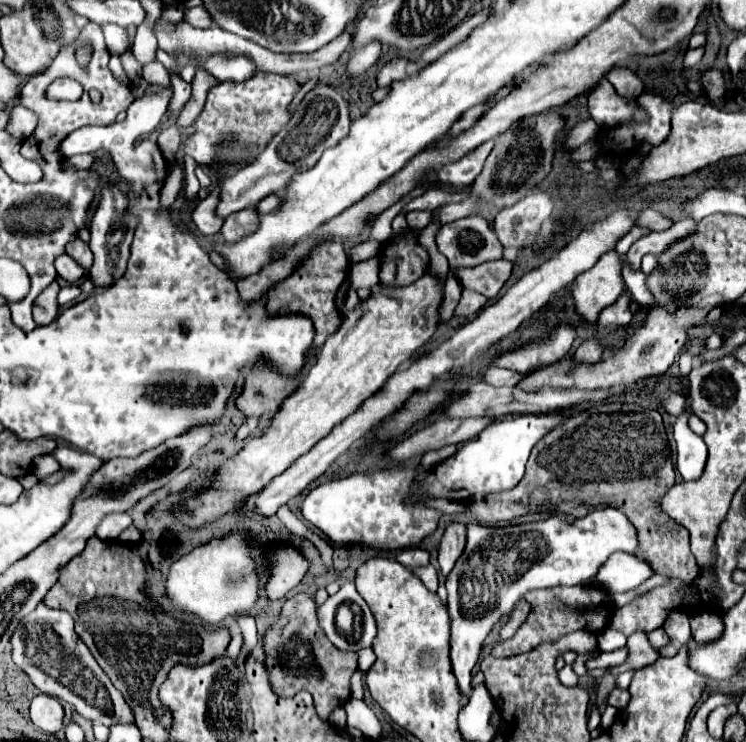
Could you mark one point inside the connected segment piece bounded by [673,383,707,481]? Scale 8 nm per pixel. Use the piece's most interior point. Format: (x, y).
(691, 450)

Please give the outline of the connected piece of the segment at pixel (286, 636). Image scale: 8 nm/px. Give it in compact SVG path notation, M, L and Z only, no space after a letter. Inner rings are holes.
M297 593L285 601L279 621L263 635L265 667L269 669L271 689L279 697L293 697L301 689L309 691L315 699L317 713L327 719L333 709L343 707L351 697L351 675L357 671L357 653L335 649L317 623L317 605L305 595Z

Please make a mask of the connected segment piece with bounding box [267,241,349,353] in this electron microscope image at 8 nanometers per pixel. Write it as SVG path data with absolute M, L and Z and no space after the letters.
M323 243L313 249L313 253L297 267L297 271L287 277L277 289L273 289L267 295L267 311L271 315L287 315L287 313L303 313L305 317L311 317L315 327L315 339L313 339L313 353L321 349L325 339L333 335L341 325L341 311L335 305L335 293L345 281L347 275L347 255L343 251L341 243Z

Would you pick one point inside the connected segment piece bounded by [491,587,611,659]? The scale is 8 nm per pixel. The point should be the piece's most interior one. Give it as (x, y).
(559, 610)

